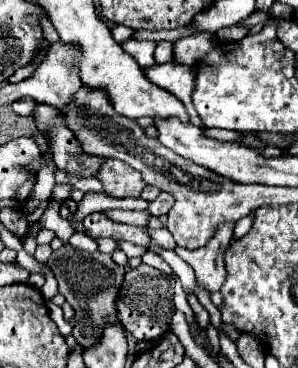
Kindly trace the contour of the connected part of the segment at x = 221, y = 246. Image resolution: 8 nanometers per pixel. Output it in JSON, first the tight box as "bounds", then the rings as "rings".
{"bounds":[174,223,234,291],"rings":[[[222,223],[214,237],[200,249],[188,251],[176,247],[174,251],[190,263],[190,267],[196,271],[196,281],[208,291],[220,291],[224,279],[226,279],[226,269],[224,269],[224,253],[232,241],[232,229],[234,223]]]}

